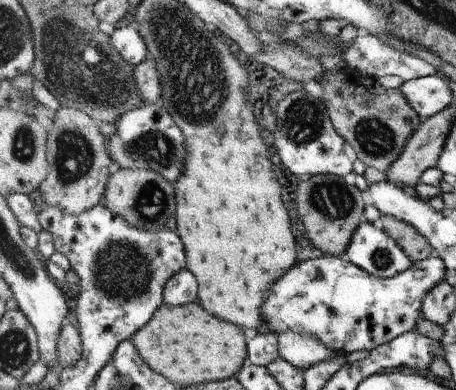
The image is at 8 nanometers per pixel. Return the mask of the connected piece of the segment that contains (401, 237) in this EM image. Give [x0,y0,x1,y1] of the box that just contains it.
[379,215,433,262]

